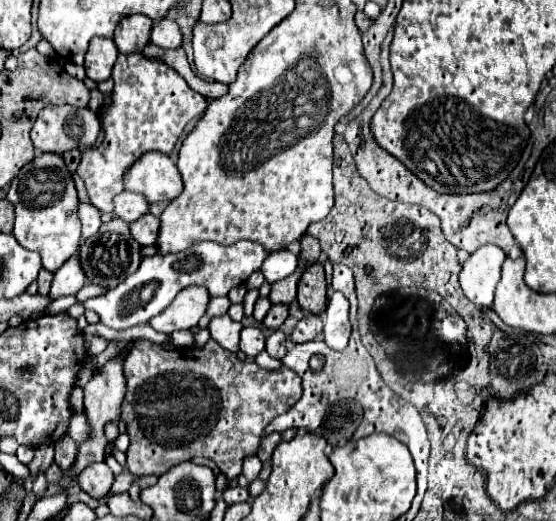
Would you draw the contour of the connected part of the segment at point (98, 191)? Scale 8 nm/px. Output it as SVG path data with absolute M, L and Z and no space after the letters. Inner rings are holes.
M140 53L118 55L112 69L114 101L104 117L106 139L98 149L82 149L78 175L82 177L90 203L100 211L114 211L112 199L124 191L124 173L144 153L170 153L184 131L184 125L204 115L208 101L188 87L182 75L162 61L152 61Z

